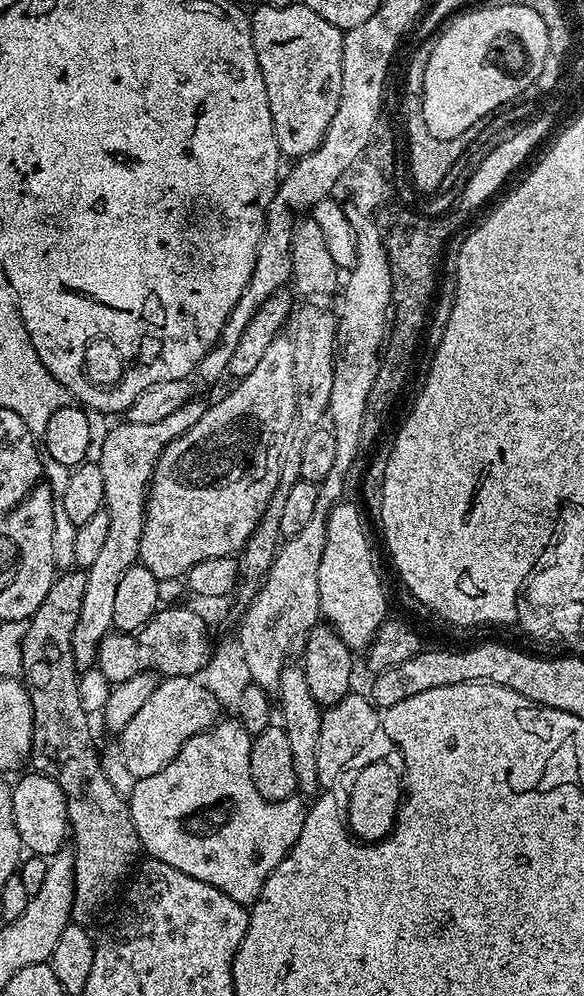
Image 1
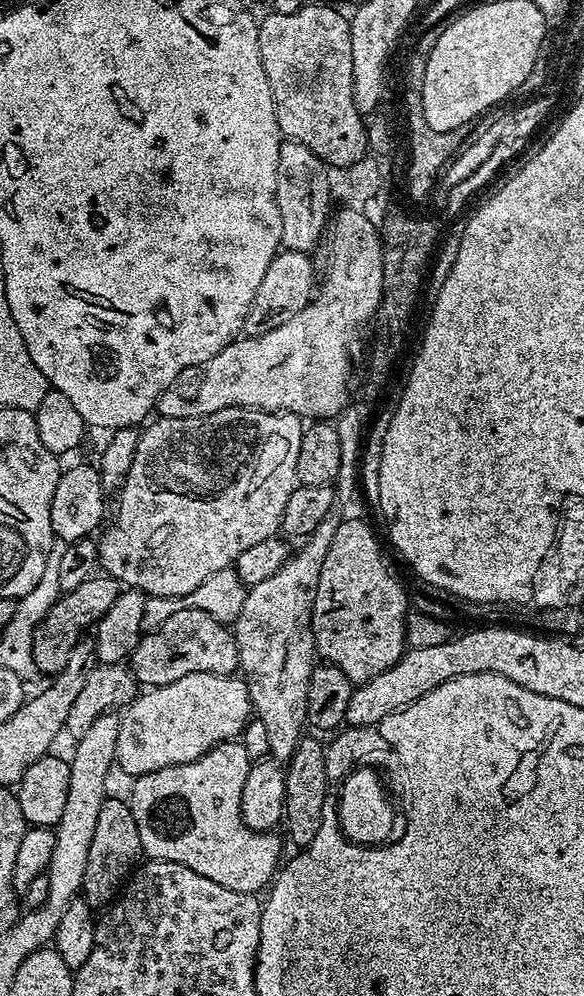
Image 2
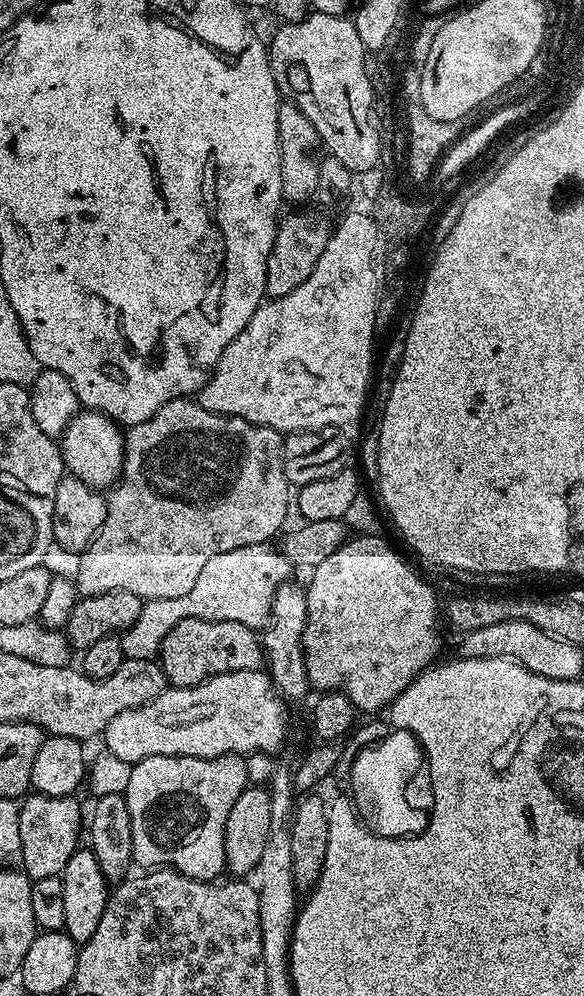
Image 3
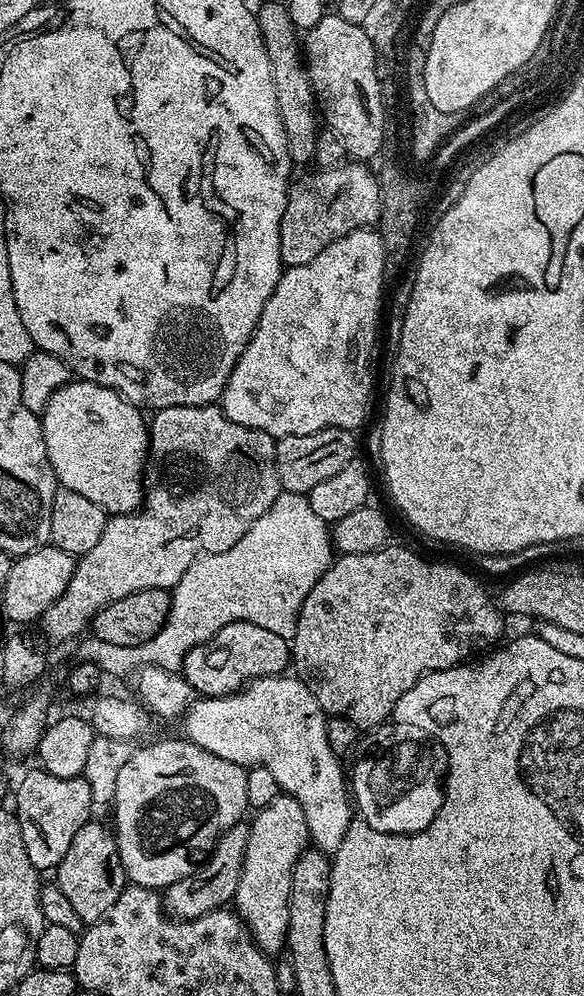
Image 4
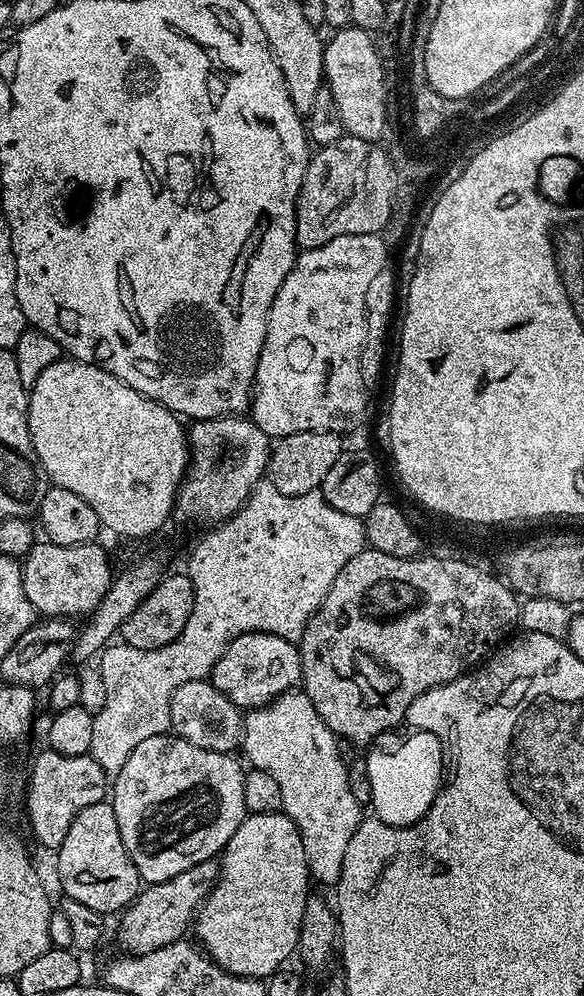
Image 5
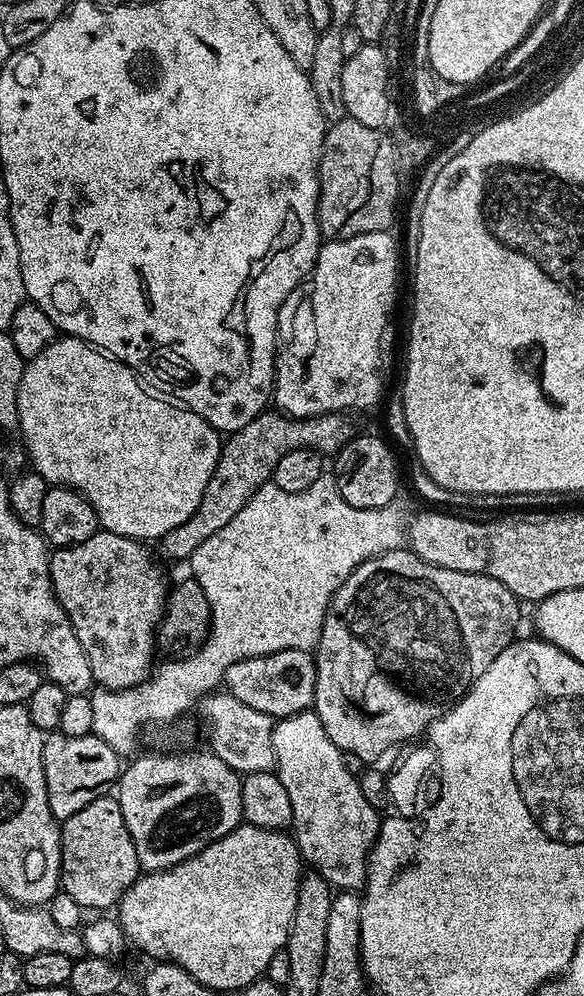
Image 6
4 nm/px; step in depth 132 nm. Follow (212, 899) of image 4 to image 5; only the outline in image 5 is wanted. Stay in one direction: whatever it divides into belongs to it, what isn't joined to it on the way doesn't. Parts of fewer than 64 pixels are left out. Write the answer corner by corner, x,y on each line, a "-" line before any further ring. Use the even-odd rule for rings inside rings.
215,859
202,862
166,882
158,882
141,887
137,897
123,909
120,920
120,944
129,956
145,956
154,950
162,950
164,946
170,946
175,940
183,940
189,935
193,927
197,912
204,905
204,900
216,887
216,880
220,877
220,866

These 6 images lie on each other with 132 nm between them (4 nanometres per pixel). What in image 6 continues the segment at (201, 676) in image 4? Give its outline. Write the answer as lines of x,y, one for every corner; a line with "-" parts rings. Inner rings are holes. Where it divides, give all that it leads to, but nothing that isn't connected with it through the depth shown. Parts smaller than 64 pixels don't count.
282,650
269,656
246,658
242,662
234,662
224,675
226,691
238,702
246,702
254,710
262,710
262,714
270,714
274,718
293,716
299,712
307,712
316,703
316,661
311,651

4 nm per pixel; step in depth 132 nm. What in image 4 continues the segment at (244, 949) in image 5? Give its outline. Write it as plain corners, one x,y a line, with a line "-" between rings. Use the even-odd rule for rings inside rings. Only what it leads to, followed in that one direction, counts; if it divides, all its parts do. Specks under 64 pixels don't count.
281,794
253,816
256,817
250,820
248,827
242,878
238,878
234,911
265,954
283,953
288,942
290,882
294,874
294,862
298,862
310,844
306,814
302,814
302,806
298,806
296,799

